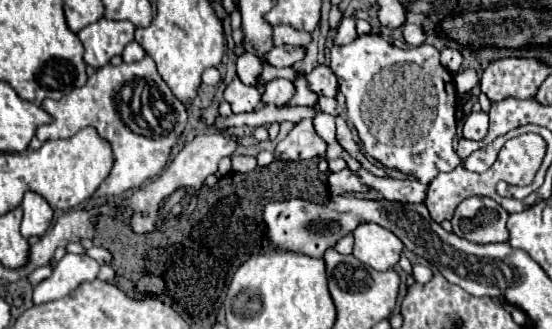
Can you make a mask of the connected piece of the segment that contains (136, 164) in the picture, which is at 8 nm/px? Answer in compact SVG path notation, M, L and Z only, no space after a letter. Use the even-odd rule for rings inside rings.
M144 56L142 60L132 64L106 64L98 68L84 86L72 90L60 100L44 100L42 108L54 116L54 122L38 128L38 140L46 142L54 138L68 138L86 126L94 126L100 136L112 144L114 168L110 176L102 182L102 186L96 190L96 196L104 198L120 196L122 192L138 188L142 182L154 178L166 166L170 158L170 148L176 144L176 138L182 134L188 120L184 102L178 100L166 86L166 82L160 78L156 64L150 56ZM142 98L150 102L156 124L150 124L146 120L142 112Z

